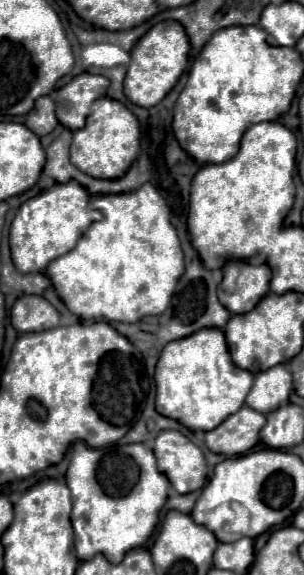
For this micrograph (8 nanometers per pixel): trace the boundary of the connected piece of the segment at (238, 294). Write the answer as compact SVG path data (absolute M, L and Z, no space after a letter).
M230 261L217 291L219 301L231 313L247 313L269 293L269 279L271 269L267 265Z

